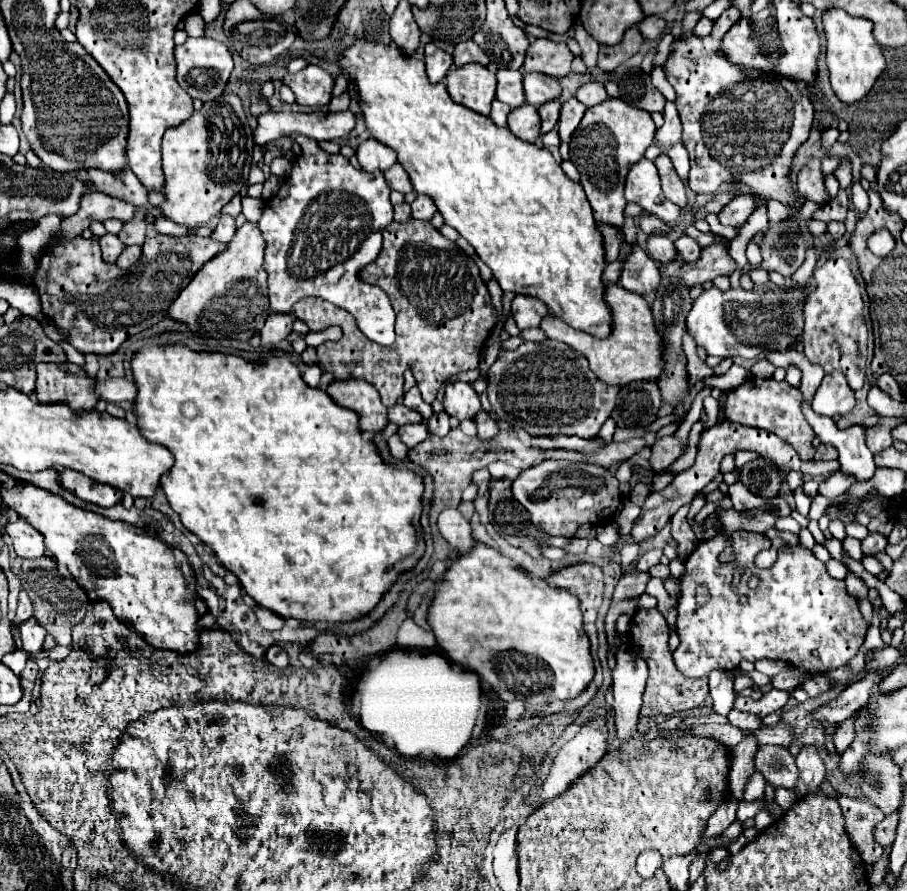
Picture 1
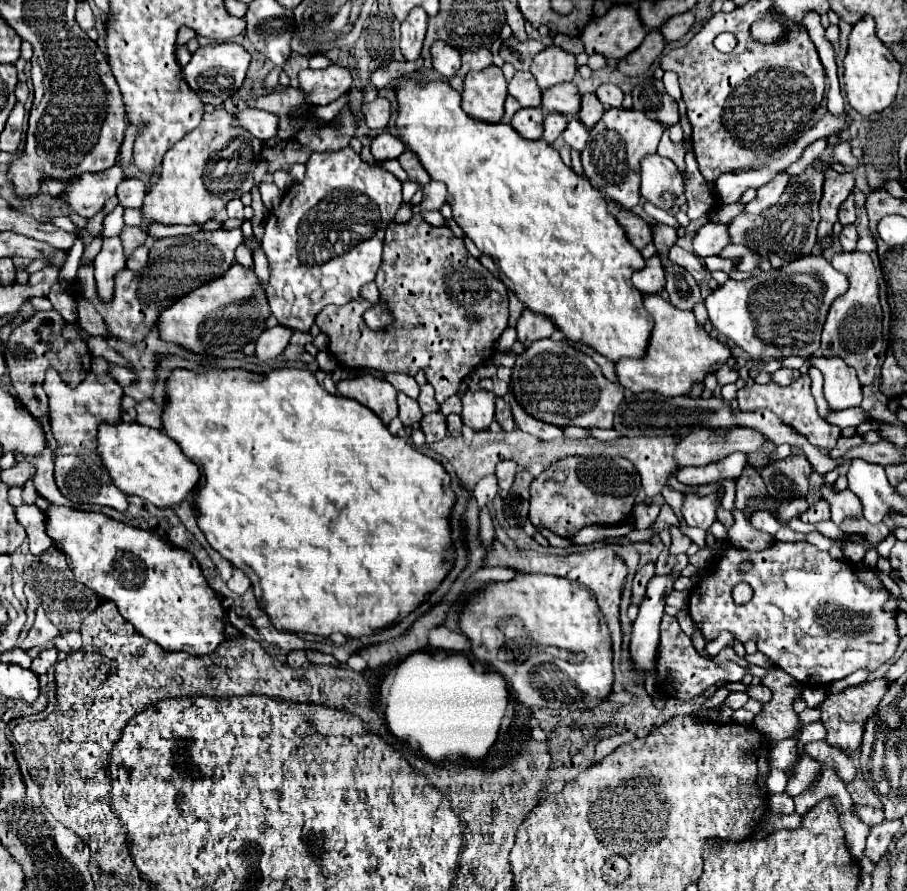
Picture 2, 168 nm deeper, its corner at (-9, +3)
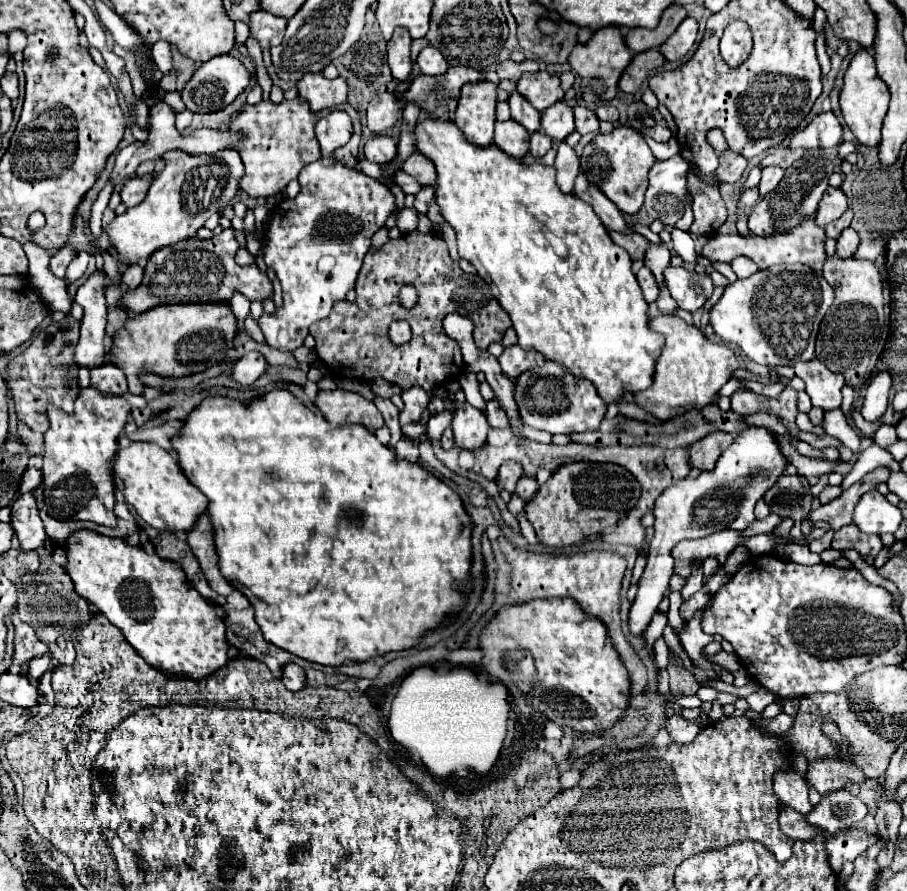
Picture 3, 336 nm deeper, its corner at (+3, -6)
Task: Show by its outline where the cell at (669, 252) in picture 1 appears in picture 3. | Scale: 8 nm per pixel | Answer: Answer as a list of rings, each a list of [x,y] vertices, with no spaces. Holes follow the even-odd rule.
[[[668,266],[664,272],[664,278],[666,278],[668,290],[672,298],[676,300],[678,308],[688,310],[688,312],[700,310],[704,302],[712,296],[712,290],[714,290],[712,278],[708,274],[696,274],[684,268]],[[696,278],[698,278],[698,284],[696,284]]]

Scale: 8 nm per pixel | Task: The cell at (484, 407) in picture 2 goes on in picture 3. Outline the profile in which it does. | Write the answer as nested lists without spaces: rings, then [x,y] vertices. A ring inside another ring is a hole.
[[[464,402],[454,412],[452,430],[454,430],[454,442],[458,448],[478,450],[484,446],[490,426],[486,422],[486,416],[478,408]]]

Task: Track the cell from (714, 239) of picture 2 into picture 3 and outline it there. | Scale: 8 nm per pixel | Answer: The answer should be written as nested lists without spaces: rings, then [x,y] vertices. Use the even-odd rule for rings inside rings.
[[[814,216],[804,218],[798,226],[784,230],[784,232],[772,232],[770,236],[756,236],[756,234],[720,234],[720,236],[710,236],[708,244],[702,248],[702,256],[708,258],[710,262],[720,260],[720,262],[732,262],[738,256],[746,256],[758,264],[760,270],[770,268],[772,264],[806,264],[814,272],[822,272],[822,264],[826,260],[826,250],[824,250],[824,240],[826,234],[824,230],[814,222]]]

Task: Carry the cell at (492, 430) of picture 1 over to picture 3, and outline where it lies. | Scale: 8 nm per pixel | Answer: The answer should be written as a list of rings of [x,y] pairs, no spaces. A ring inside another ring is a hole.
[[[490,400],[490,402],[488,402],[486,420],[488,420],[488,424],[494,426],[494,428],[510,428],[508,416],[506,416],[504,408],[498,404],[498,400]]]

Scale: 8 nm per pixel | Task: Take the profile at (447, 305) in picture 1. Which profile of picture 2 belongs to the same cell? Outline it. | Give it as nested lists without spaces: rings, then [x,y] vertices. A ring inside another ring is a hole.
[[[414,215],[408,223],[390,223],[384,239],[382,265],[376,273],[376,285],[380,299],[386,299],[396,315],[394,325],[388,331],[372,331],[366,327],[362,315],[370,307],[368,301],[350,301],[342,307],[324,307],[318,313],[316,325],[322,333],[330,337],[332,355],[348,369],[372,367],[384,373],[406,373],[414,377],[420,369],[426,371],[428,383],[436,391],[436,401],[444,403],[450,395],[458,393],[460,381],[472,373],[476,365],[490,359],[494,343],[508,327],[508,289],[494,277],[476,257],[472,257],[464,241],[454,237],[448,227],[434,227],[426,223],[420,215]]]

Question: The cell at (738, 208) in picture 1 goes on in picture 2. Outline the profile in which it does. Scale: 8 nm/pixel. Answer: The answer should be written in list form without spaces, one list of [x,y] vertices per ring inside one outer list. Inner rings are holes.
[[[776,175],[770,183],[766,183],[764,187],[758,189],[756,199],[752,199],[750,203],[744,205],[744,213],[760,215],[760,213],[764,213],[766,209],[770,209],[772,205],[776,205],[778,199],[780,199],[780,195],[784,193],[786,183],[788,183],[788,175]]]

